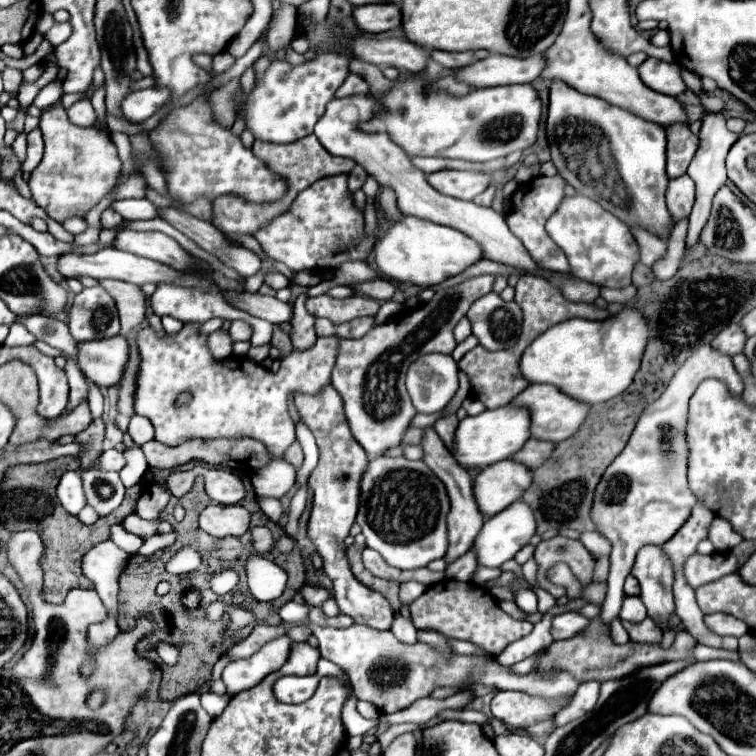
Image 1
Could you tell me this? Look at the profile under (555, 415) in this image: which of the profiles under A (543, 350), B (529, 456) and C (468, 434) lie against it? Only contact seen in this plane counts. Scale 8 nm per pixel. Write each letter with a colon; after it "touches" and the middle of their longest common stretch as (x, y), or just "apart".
A: touches (563, 392)
B: touches (544, 440)
C: touches (528, 411)

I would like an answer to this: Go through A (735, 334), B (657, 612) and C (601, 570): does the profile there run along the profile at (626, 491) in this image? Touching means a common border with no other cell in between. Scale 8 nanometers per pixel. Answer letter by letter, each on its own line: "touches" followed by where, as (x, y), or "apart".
A: touches (720, 350)
B: touches (639, 551)
C: touches (609, 568)

